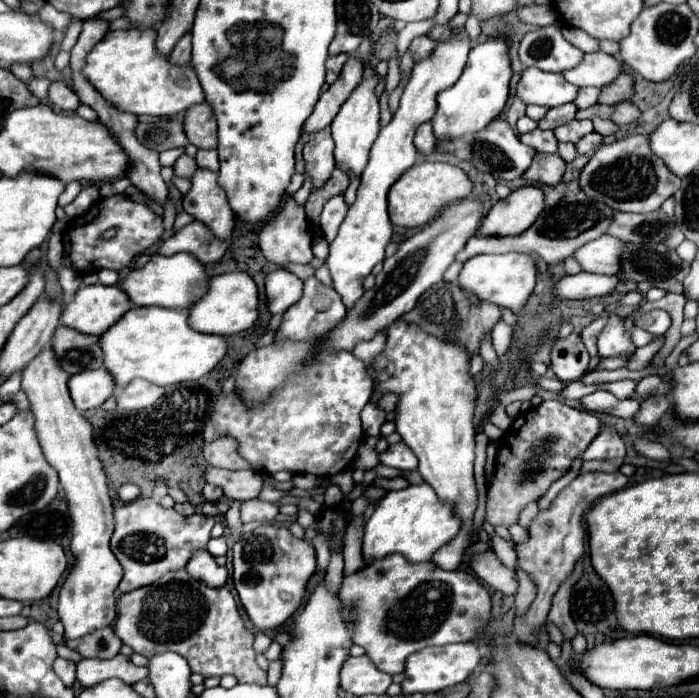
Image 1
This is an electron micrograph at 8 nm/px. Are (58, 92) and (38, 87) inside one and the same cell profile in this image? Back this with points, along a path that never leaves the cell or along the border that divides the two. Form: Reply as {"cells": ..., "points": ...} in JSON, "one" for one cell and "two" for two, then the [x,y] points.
{"cells":"two","points":[[48,100],[49,87],[51,86],[52,82]]}

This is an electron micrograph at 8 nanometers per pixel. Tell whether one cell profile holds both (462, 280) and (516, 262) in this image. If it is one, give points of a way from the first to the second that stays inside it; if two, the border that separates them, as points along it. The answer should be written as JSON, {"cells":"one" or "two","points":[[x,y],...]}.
{"cells":"one","points":[[492,273]]}

